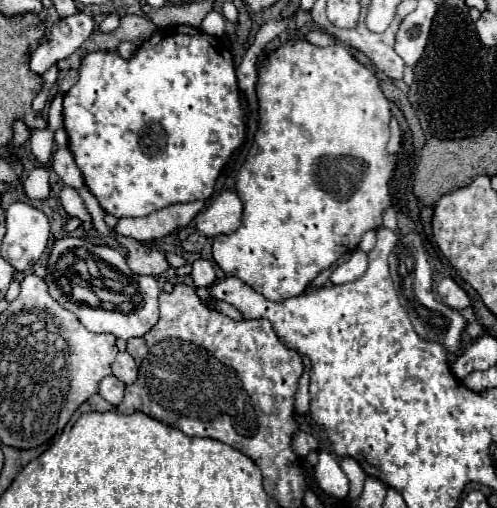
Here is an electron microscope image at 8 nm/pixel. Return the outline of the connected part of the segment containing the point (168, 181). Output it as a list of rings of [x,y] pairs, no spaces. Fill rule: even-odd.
[[[175,25],[175,27],[157,29],[151,35],[151,39],[147,39],[143,45],[137,47],[135,55],[129,61],[121,59],[117,55],[117,51],[89,53],[79,67],[79,81],[65,93],[63,123],[65,123],[67,137],[69,137],[69,149],[75,157],[77,167],[83,173],[85,185],[97,197],[99,205],[115,217],[143,217],[143,215],[149,215],[153,211],[165,209],[165,207],[175,205],[175,203],[193,203],[193,201],[211,199],[213,189],[215,189],[215,181],[217,181],[223,165],[229,161],[231,153],[243,143],[243,137],[245,137],[243,109],[241,109],[239,87],[237,87],[237,79],[235,79],[235,67],[233,67],[231,53],[223,45],[221,39],[211,37],[211,35],[203,33],[201,29],[189,27],[189,25]]]

